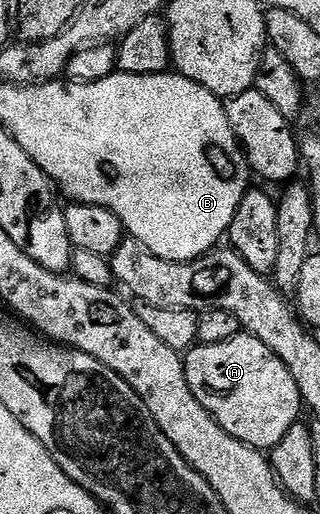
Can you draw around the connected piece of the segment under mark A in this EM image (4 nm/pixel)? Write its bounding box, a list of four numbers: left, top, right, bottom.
[183,331,303,451]

